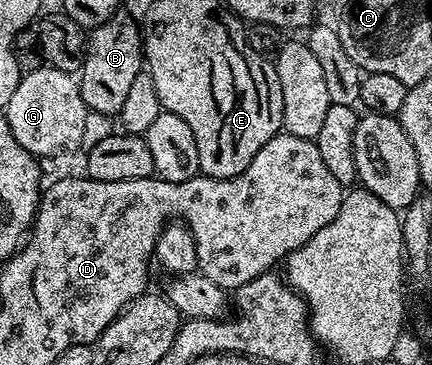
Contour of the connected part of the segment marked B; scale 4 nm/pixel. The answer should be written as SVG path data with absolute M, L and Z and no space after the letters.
M114 16L88 31L85 43L85 59L79 71L79 83L85 105L92 113L120 115L123 104L127 100L127 92L131 92L131 84L135 84L135 76L143 73L143 34L129 18Z

